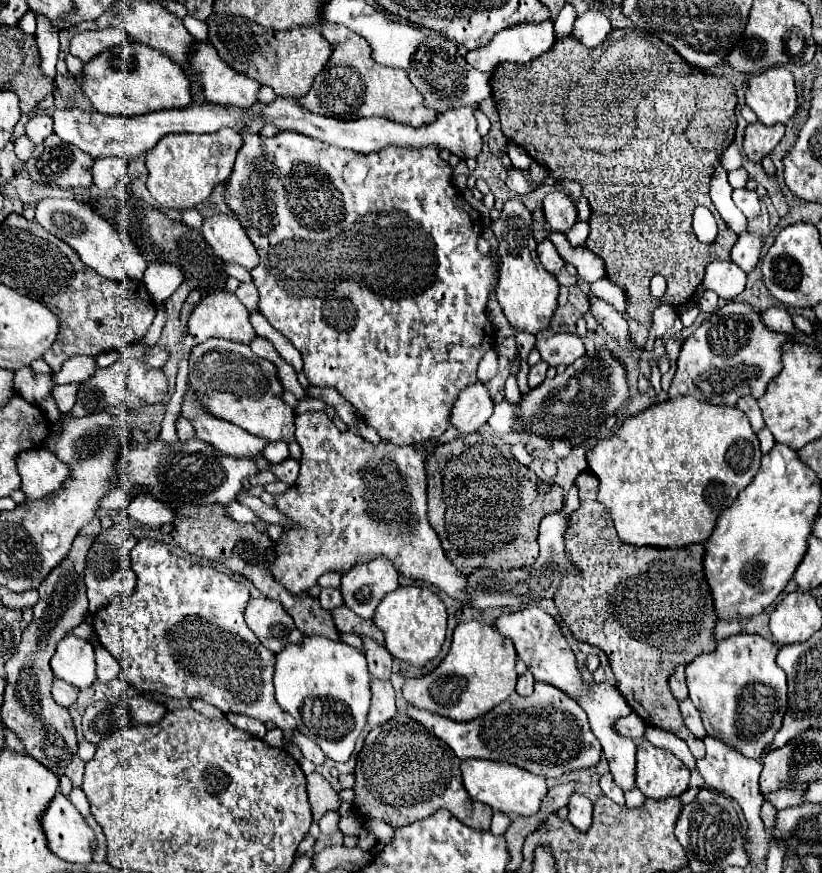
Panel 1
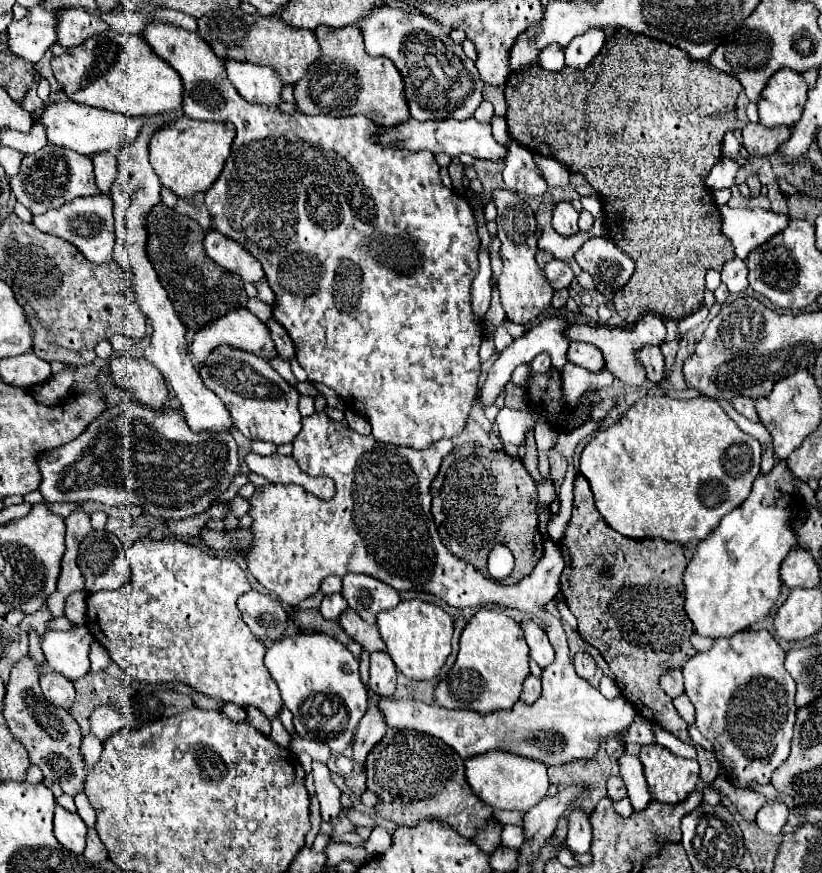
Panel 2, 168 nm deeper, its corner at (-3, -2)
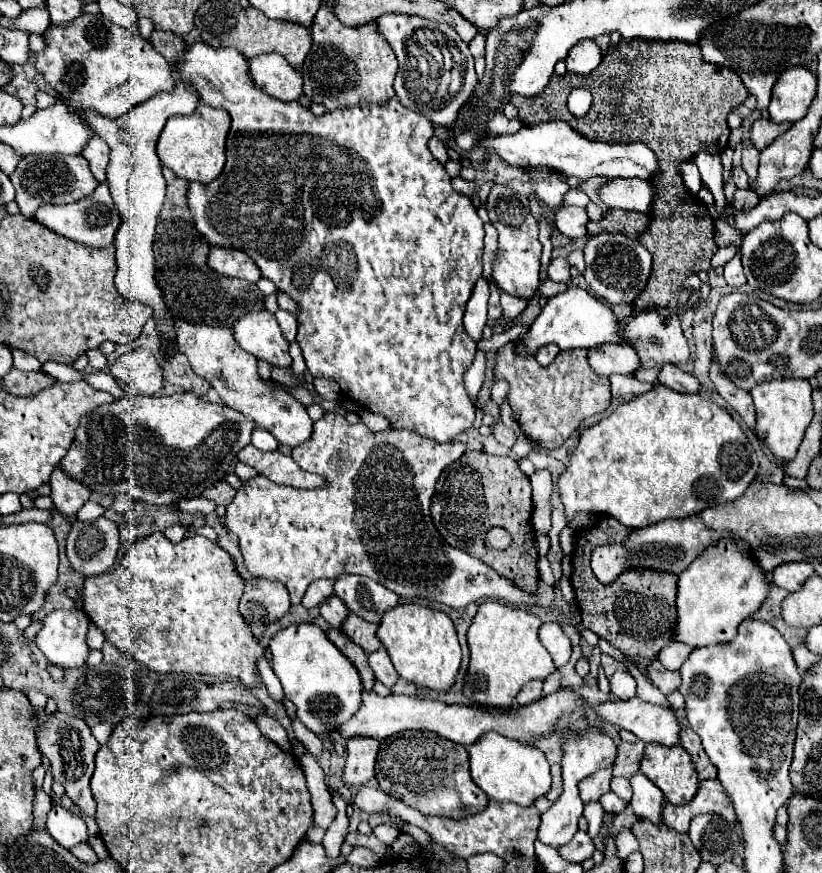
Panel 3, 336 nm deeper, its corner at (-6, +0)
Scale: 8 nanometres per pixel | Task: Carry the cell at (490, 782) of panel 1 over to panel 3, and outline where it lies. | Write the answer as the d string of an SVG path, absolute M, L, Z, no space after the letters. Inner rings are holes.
M488 734L470 746L468 754L472 780L492 800L532 806L536 798L544 796L550 790L550 766L546 762L546 756L534 746L514 742L502 734Z

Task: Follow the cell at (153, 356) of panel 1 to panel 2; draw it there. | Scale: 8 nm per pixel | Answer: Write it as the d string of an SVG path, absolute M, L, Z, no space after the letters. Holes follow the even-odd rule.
M145 124L145 128L139 132L139 136L129 140L125 146L121 146L121 150L117 154L119 176L111 184L111 198L113 198L113 206L115 206L115 212L113 212L115 214L115 232L117 232L113 258L123 268L123 272L129 274L129 290L133 292L137 306L141 308L141 312L145 312L145 316L149 318L149 322L153 326L151 344L145 350L145 358L161 370L165 380L175 390L189 428L193 428L193 432L205 432L205 430L225 432L225 430L231 430L231 424L233 424L231 416L229 416L227 408L221 404L221 400L209 388L205 388L199 372L191 364L191 358L187 354L185 326L177 318L165 288L159 284L157 272L155 272L151 260L147 258L147 214L151 212L153 206L157 206L161 202L161 194L159 194L161 182L149 162L149 140L151 140L153 132L155 132L153 124Z

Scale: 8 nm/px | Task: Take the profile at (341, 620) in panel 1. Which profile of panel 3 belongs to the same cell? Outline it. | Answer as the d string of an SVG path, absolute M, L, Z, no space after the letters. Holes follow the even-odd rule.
M350 612L348 618L342 622L340 630L342 630L350 640L354 640L358 646L362 646L366 654L376 652L376 650L382 648L382 642L380 642L378 636L376 636L378 624L366 622L366 620L358 618L358 616L352 614L352 612Z

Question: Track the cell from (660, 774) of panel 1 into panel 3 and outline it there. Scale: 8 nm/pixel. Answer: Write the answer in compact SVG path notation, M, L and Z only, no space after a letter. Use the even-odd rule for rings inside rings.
M646 744L640 770L662 790L670 804L686 804L698 790L696 766L692 766L682 746Z

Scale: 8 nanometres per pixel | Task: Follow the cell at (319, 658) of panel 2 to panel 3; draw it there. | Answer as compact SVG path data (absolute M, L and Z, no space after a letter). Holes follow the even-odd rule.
M292 624L280 632L276 632L268 644L270 648L270 664L274 674L278 676L278 680L282 682L284 694L286 698L296 706L296 716L298 720L314 734L322 736L322 734L332 734L338 732L338 728L348 722L348 718L352 718L352 714L356 714L356 710L360 708L360 694L362 694L362 682L358 676L356 666L352 666L352 662L348 662L348 658L344 658L344 654L340 654L340 650L326 638L324 630L318 628L316 624Z

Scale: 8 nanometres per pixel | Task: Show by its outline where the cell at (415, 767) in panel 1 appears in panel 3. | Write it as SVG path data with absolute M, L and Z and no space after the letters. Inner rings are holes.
M402 732L386 738L376 758L376 780L380 790L414 806L422 814L460 820L488 806L488 796L470 778L466 748L434 732Z

